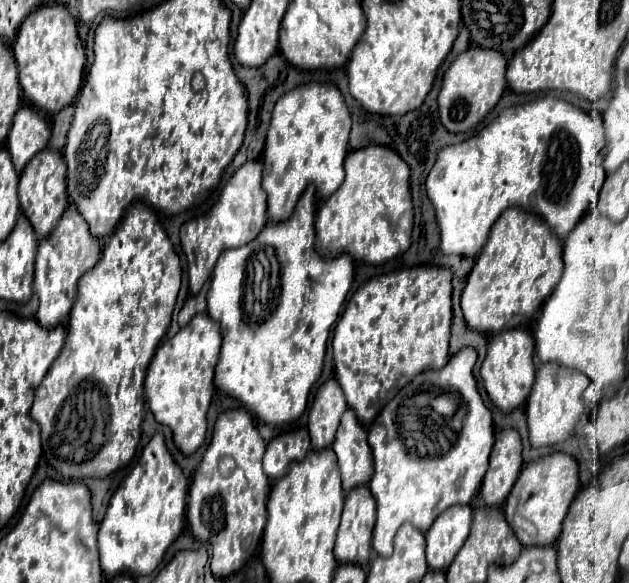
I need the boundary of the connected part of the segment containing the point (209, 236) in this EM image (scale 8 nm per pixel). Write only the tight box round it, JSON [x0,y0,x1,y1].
[180,160,268,294]

